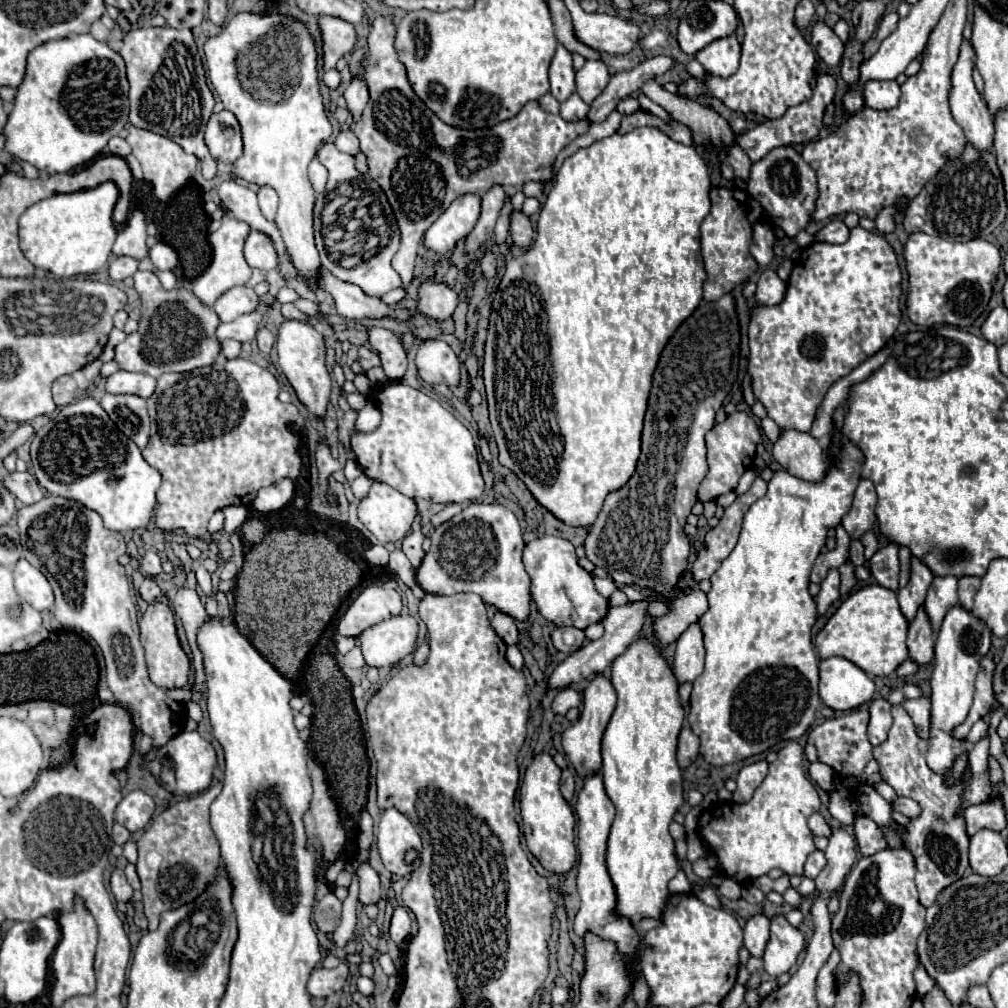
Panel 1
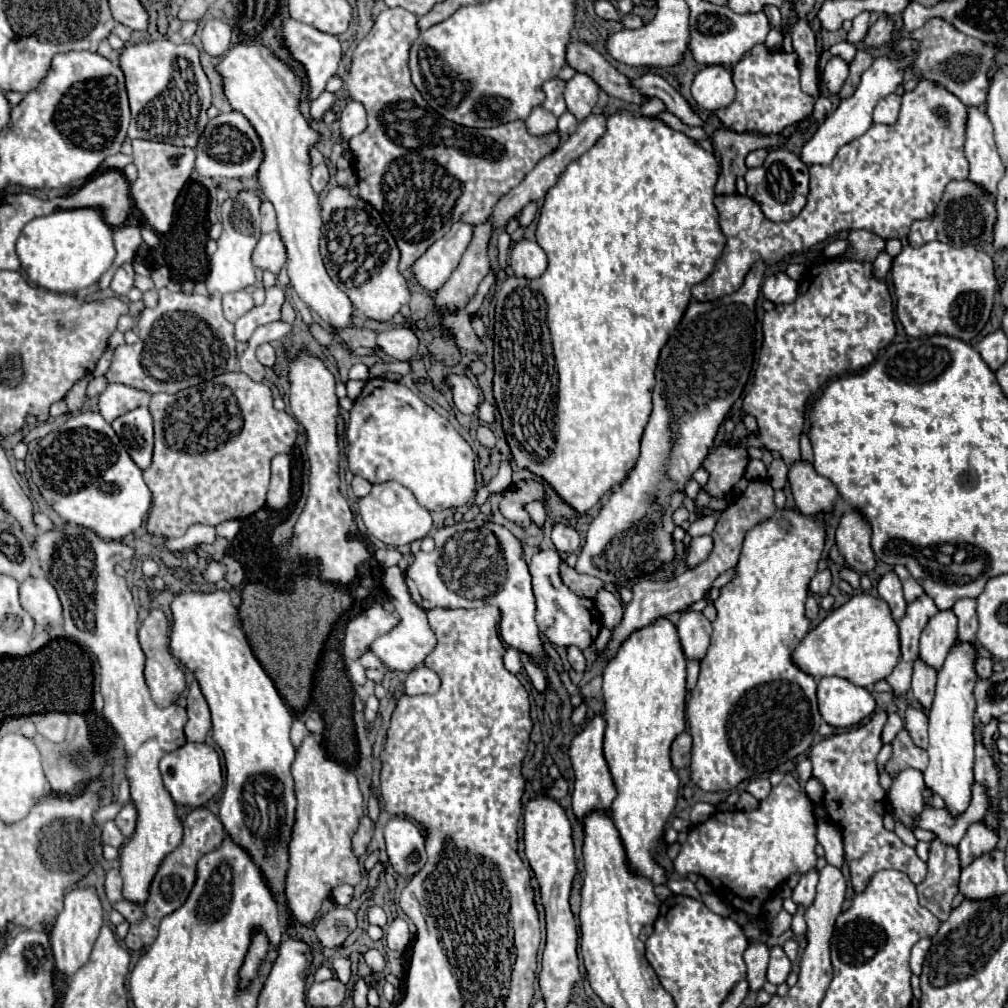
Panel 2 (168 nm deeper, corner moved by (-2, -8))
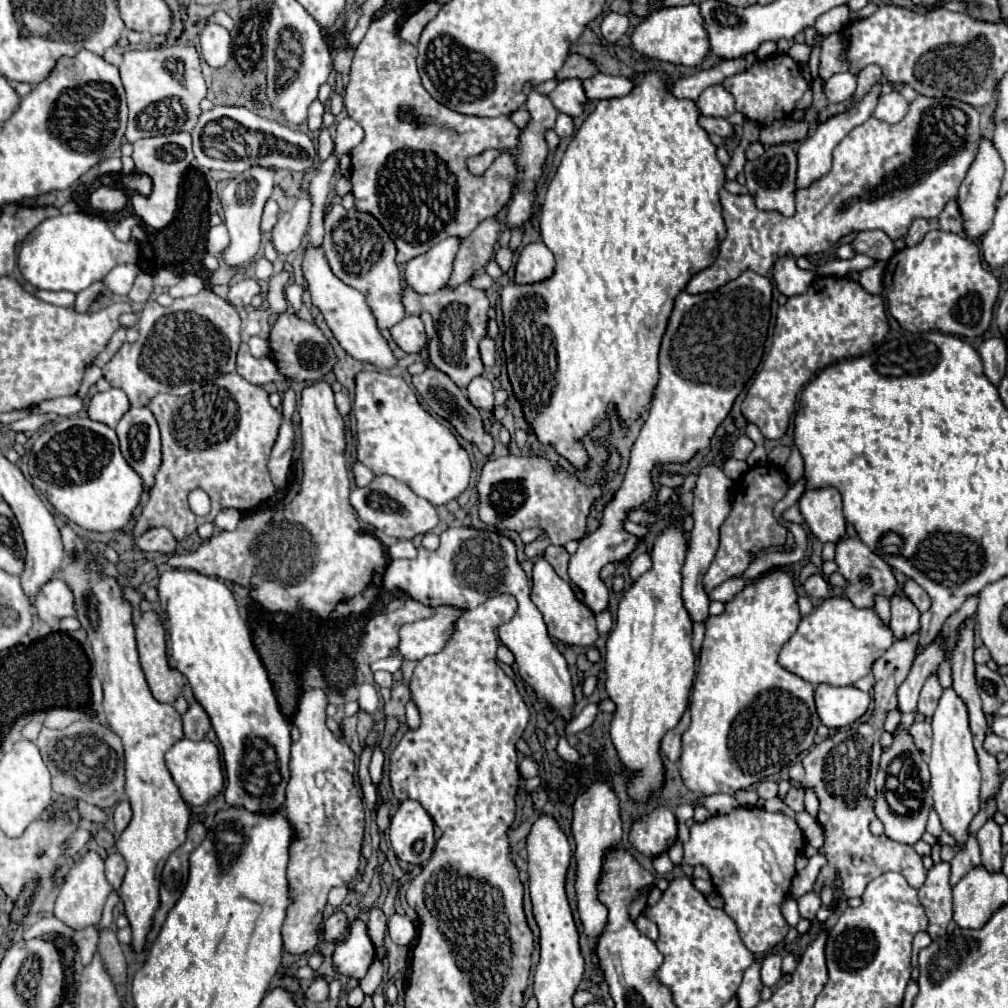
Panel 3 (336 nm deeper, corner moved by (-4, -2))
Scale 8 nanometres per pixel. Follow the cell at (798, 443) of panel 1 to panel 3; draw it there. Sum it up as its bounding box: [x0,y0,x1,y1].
[799,488,845,542]

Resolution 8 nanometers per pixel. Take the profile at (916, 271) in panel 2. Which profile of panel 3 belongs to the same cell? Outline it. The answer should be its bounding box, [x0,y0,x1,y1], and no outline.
[883,230,999,336]

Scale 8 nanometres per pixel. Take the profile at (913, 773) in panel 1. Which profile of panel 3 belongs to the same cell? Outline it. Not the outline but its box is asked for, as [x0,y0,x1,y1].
[919,862,953,940]

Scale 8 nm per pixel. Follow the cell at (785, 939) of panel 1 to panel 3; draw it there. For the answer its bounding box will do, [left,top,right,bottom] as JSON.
[761,952,783,986]

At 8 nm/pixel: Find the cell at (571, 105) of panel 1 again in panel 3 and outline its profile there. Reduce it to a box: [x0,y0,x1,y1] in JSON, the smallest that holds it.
[555,114,575,138]

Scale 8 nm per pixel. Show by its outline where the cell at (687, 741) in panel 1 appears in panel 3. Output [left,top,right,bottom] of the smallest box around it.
[661,712,689,762]

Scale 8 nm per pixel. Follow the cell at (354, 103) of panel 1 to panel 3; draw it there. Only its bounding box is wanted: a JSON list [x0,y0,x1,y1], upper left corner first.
[335,116,363,154]

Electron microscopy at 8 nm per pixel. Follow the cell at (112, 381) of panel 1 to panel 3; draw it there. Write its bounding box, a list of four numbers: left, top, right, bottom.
[87,388,131,428]

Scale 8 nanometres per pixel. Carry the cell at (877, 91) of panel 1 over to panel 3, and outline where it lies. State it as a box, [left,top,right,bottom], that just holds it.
[873,90,909,124]

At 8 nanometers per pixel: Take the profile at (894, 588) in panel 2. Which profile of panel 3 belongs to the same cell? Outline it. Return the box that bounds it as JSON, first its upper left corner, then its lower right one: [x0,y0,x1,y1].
[891,596,919,638]

